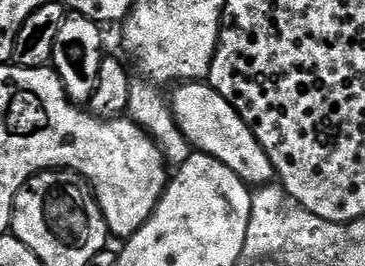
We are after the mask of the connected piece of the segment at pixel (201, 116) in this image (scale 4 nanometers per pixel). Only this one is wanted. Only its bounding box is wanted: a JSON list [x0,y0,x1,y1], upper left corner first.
[169,82,275,186]

